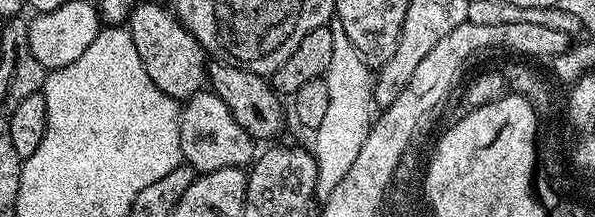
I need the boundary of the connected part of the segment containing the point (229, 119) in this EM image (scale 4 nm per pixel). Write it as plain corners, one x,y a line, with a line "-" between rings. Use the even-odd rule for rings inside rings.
202,89
200,94
191,96
180,107
181,123
179,124
179,140
181,156
194,171
206,174
219,168
239,166
248,167
255,157
254,139
249,137
239,124
235,124
235,116
231,116
231,108
219,100
212,89

